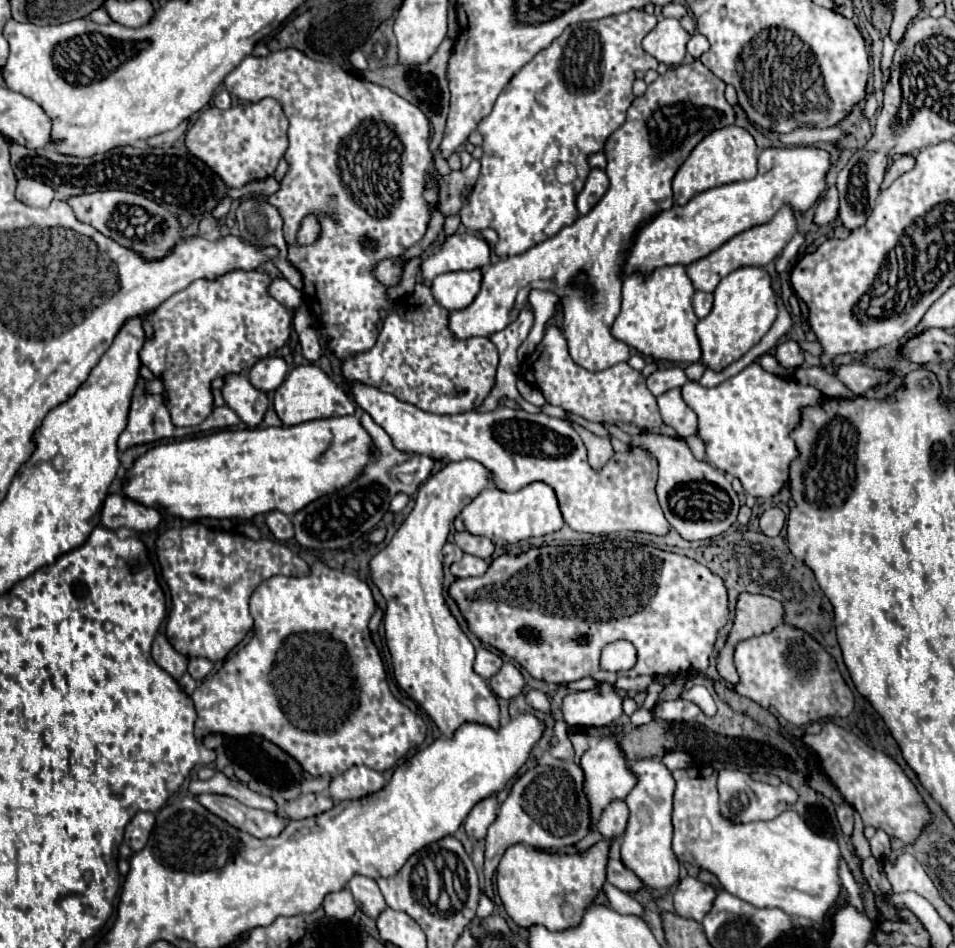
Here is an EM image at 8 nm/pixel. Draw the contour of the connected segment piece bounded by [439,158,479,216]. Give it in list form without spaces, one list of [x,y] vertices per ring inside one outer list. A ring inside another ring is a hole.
[[[475,158],[471,160],[471,164],[465,170],[451,172],[445,178],[439,176],[439,184],[441,184],[441,212],[445,216],[457,214],[461,210],[461,206],[467,202],[461,196],[461,192],[463,192],[465,186],[473,186],[477,176],[479,176],[479,160],[475,160]]]

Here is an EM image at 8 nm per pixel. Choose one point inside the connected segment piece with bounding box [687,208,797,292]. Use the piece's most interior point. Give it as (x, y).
(757, 247)

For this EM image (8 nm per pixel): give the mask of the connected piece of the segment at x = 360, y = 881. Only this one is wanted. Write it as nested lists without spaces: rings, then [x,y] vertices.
[[[357,874],[357,876],[353,876],[349,880],[347,886],[349,886],[349,890],[351,890],[353,898],[355,898],[357,908],[363,910],[367,916],[377,918],[379,912],[387,906],[385,900],[383,900],[383,894],[379,892],[379,886],[377,886],[377,882],[373,878]]]

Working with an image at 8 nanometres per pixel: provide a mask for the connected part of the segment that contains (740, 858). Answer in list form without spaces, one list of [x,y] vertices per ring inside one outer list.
[[[675,770],[675,808],[673,808],[673,850],[679,862],[689,862],[713,872],[721,886],[733,896],[757,906],[757,908],[781,908],[791,916],[809,918],[817,924],[825,922],[829,910],[837,904],[843,884],[839,878],[839,844],[833,838],[825,838],[809,828],[805,818],[795,810],[781,812],[775,820],[731,824],[719,816],[719,794],[715,788],[715,770]]]

